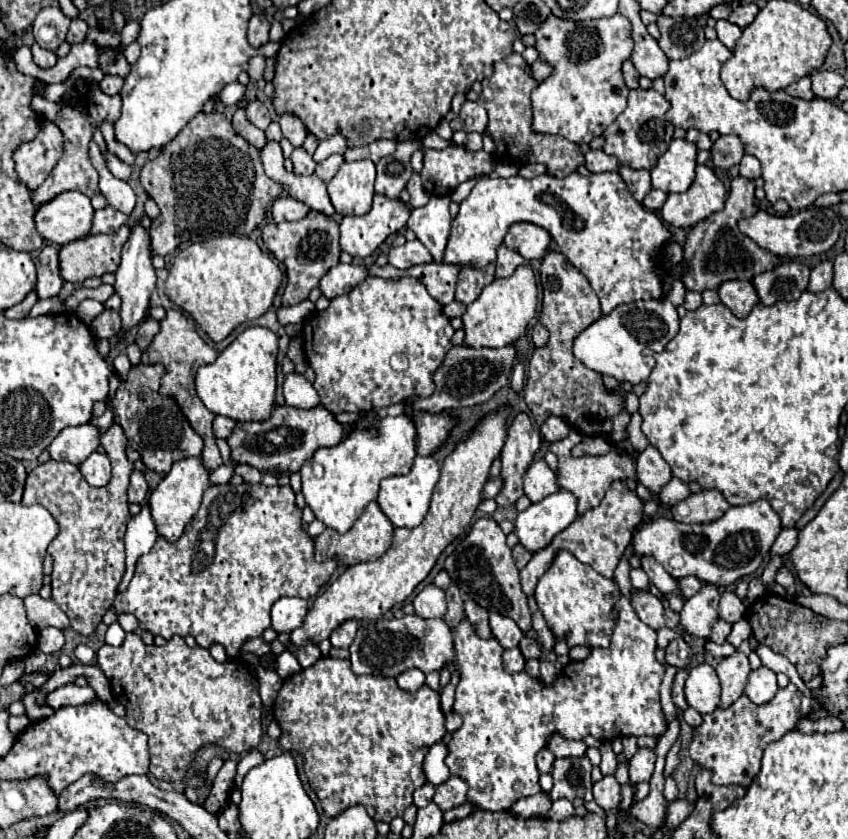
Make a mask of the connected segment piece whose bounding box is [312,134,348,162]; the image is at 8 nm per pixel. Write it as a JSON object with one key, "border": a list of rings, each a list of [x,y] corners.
{"border":[[[334,134],[334,136],[330,136],[330,138],[326,138],[326,140],[320,142],[320,146],[318,146],[318,150],[314,152],[312,158],[316,162],[322,162],[322,160],[326,160],[332,154],[344,154],[346,148],[348,148],[346,138],[342,134]]]}

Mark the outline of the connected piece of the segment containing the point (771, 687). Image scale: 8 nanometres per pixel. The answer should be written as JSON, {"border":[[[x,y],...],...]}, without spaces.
{"border":[[[760,666],[758,670],[750,672],[748,684],[746,684],[746,696],[754,704],[766,704],[766,702],[770,702],[776,692],[778,692],[776,672],[772,672],[766,666]]]}

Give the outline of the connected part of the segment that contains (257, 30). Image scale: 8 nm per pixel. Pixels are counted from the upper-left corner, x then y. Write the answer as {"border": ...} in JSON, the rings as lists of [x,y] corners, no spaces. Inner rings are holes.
{"border":[[[252,16],[250,18],[250,26],[248,26],[248,44],[252,48],[260,48],[268,42],[268,30],[270,30],[270,22],[262,16]]]}

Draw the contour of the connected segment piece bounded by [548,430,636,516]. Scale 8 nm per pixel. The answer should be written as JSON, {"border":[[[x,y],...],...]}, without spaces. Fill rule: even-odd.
{"border":[[[570,430],[568,438],[560,440],[560,442],[554,442],[554,444],[548,444],[548,450],[554,452],[560,460],[560,466],[558,466],[558,484],[570,492],[576,494],[578,498],[578,506],[580,506],[580,516],[586,514],[586,510],[592,510],[594,506],[598,506],[606,494],[606,490],[610,490],[612,482],[622,478],[636,478],[635,463],[632,462],[632,458],[626,456],[626,452],[622,450],[616,450],[612,448],[610,454],[604,454],[604,456],[582,456],[582,458],[570,458],[570,448],[574,444],[580,444],[582,442],[582,434],[576,432],[576,430]]]}

